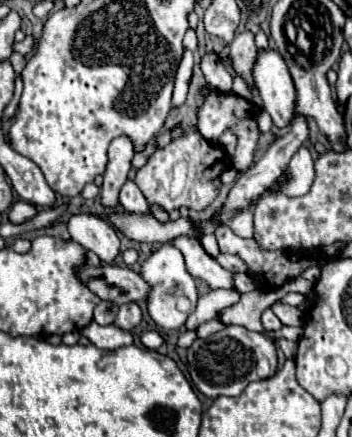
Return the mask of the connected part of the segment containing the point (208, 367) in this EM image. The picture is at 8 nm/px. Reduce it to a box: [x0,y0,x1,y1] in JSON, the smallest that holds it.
[189,326,277,398]

